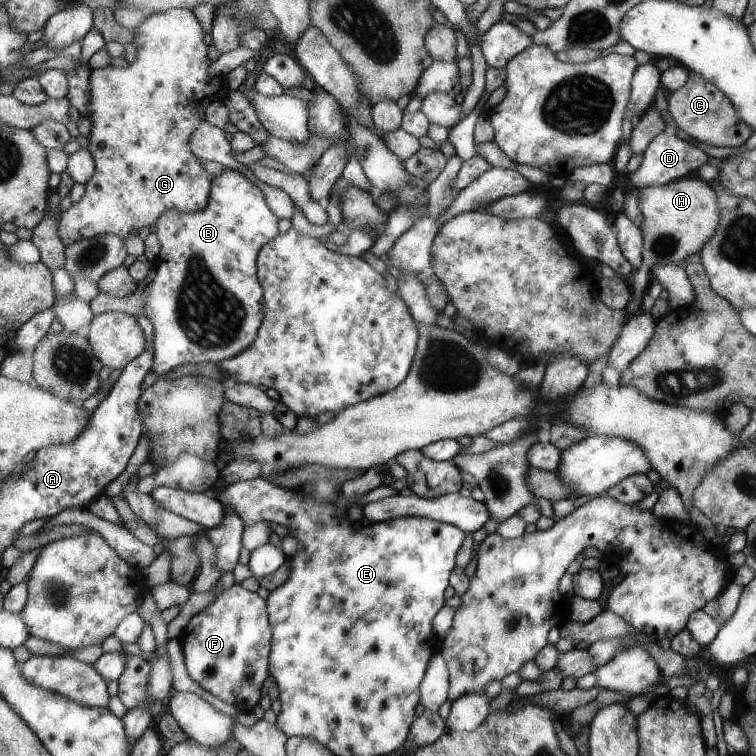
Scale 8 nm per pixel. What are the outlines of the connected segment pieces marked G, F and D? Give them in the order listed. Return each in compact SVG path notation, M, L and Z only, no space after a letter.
M169 9L163 12L151 12L149 16L143 20L133 29L135 34L132 43L136 47L136 57L132 63L127 66L118 68L111 67L111 65L105 66L105 68L93 69L90 72L90 100L89 108L86 110L86 118L89 119L90 128L86 138L88 138L88 151L92 156L95 172L91 175L91 178L84 184L83 198L76 204L71 204L66 212L60 212L61 218L58 222L58 236L60 241L65 245L69 245L72 242L79 239L86 239L92 236L99 236L104 234L110 234L120 239L125 239L130 230L135 228L143 228L143 226L151 226L167 209L176 208L181 212L195 212L205 208L207 201L209 200L210 184L212 176L199 166L199 162L193 158L193 153L189 152L187 148L187 142L190 142L190 134L194 132L195 127L204 120L203 112L207 108L208 104L214 100L223 100L227 96L225 90L227 85L225 76L210 75L208 73L209 62L207 54L205 54L205 44L203 44L203 34L201 34L201 26L199 22L195 20L193 12L189 12L189 9Z
M233 583L195 615L179 638L189 678L239 712L251 712L261 698L259 688L270 673L267 656L269 636L273 634L267 613L263 598Z
M666 130L659 133L658 136L647 145L641 157L642 161L638 168L634 172L627 174L632 190L639 190L649 185L664 185L683 177L695 175L697 168L699 168L701 164L707 163L707 155L699 150L699 148L696 148L693 144L686 142Z

